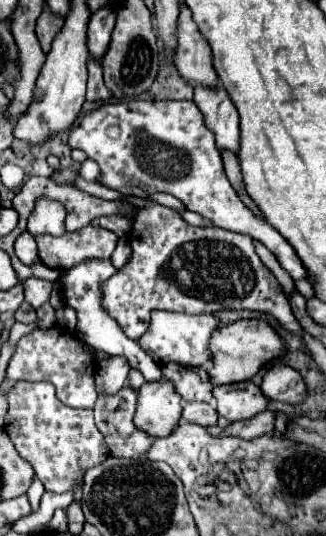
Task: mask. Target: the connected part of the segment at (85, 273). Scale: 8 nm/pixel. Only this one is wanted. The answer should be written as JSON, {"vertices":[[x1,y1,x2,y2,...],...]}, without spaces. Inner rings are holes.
{"vertices":[[99,258,83,260,69,270,63,270,61,284,65,290,65,302,77,310,77,336,81,340,85,340,91,348,97,348,99,352,107,352,111,356,125,356,129,366,139,370,147,382,161,380,161,370,151,360,151,356,145,354,137,342,127,338,123,334,123,330,119,328,119,324,115,324,115,320,111,320,111,316,107,316,107,312,103,312,103,308,99,308,99,284,113,274,115,274,113,264,109,260,99,260]]}

